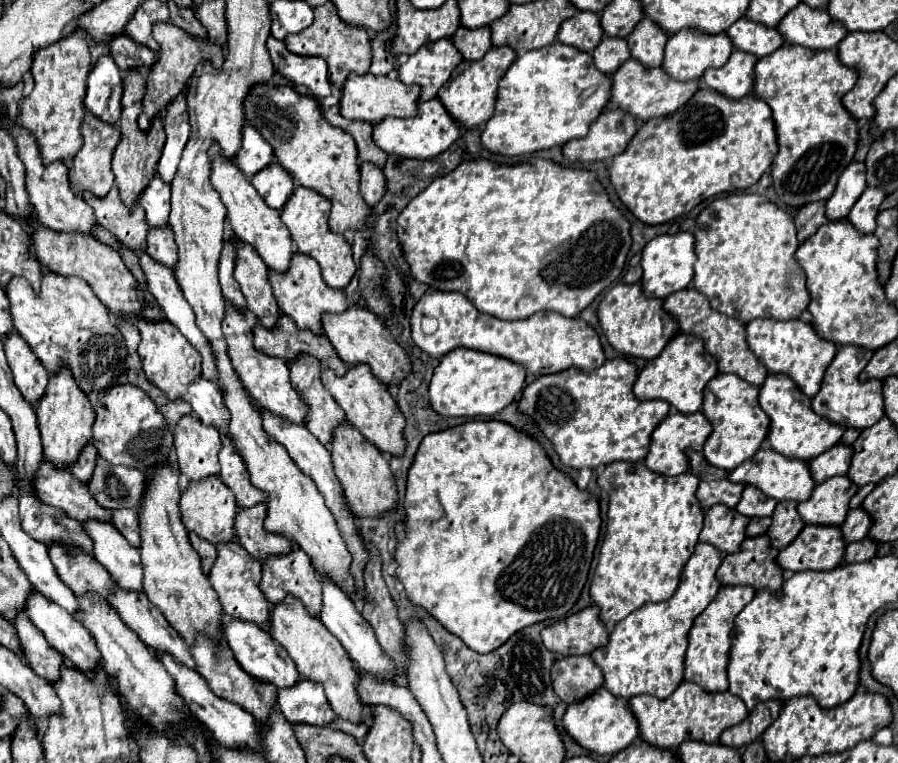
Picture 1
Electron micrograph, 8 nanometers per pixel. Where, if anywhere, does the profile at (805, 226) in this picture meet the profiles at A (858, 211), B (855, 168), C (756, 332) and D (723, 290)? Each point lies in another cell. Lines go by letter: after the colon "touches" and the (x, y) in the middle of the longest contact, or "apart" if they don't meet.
A: apart
B: touches (824, 211)
C: apart
D: touches (795, 229)

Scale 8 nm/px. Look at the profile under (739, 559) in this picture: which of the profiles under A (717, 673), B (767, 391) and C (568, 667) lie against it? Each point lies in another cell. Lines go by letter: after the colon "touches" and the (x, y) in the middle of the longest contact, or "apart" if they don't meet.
A: touches (740, 585)
B: apart
C: apart

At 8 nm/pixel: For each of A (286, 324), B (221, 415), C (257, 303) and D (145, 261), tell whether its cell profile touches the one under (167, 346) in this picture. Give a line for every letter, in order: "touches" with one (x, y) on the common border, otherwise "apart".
A: apart
B: touches (189, 383)
C: apart
D: touches (186, 339)

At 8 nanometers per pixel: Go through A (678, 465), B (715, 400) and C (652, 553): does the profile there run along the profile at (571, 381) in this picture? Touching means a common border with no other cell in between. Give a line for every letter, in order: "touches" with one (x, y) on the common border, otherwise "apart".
A: touches (652, 432)
B: apart
C: touches (624, 461)

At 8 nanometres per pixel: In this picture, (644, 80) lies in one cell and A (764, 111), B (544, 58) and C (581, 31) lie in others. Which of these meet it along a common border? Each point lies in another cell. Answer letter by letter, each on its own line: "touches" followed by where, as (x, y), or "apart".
A: touches (669, 113)
B: touches (610, 88)
C: apart

